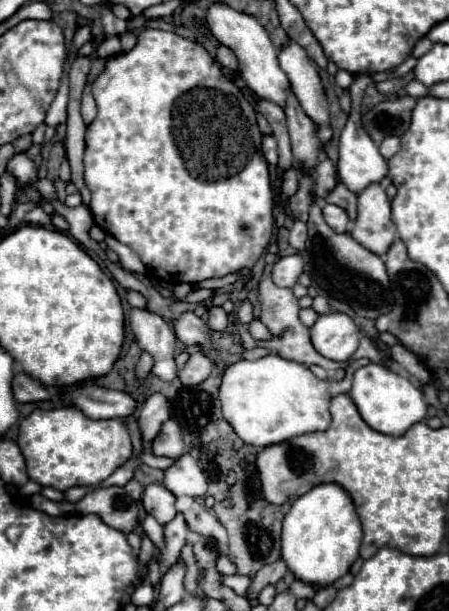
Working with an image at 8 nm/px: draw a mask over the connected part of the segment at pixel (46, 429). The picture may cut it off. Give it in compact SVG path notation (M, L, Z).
M59 407L59 409L49 409L49 411L35 409L29 417L25 417L19 423L17 445L19 445L19 449L21 449L23 457L25 457L29 479L37 481L43 487L55 487L59 491L67 491L67 489L71 489L75 485L99 485L117 467L121 467L129 459L129 455L133 453L131 437L127 433L125 425L121 423L121 419L93 421L93 419L87 419L75 407Z

